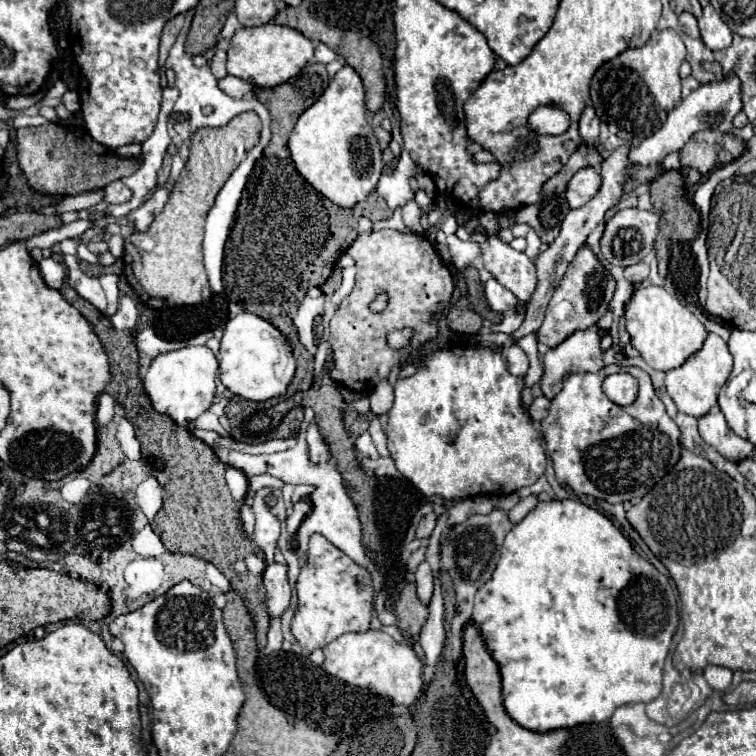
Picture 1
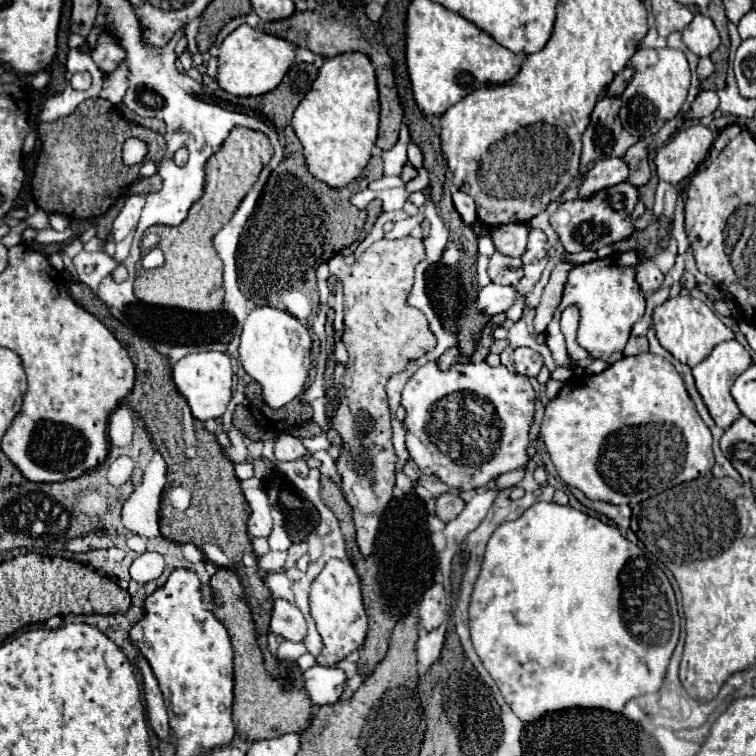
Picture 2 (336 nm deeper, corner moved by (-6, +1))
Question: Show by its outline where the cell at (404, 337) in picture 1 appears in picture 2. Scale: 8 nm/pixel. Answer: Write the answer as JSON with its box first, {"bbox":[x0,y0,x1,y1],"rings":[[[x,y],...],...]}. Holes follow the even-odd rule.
{"bbox":[402,361,534,491],"rings":[[[428,361],[424,367],[414,371],[402,391],[402,405],[406,409],[404,429],[406,429],[406,447],[410,459],[418,465],[424,475],[436,475],[448,487],[458,491],[474,491],[478,487],[486,487],[492,479],[502,473],[526,469],[530,463],[528,445],[530,445],[530,425],[534,421],[534,389],[530,379],[518,373],[510,373],[504,365],[490,367],[486,361],[482,363],[454,363],[446,371],[440,371],[436,361]],[[468,393],[474,397],[474,403],[452,403],[452,397]],[[482,401],[482,421],[478,421],[478,411]]]}

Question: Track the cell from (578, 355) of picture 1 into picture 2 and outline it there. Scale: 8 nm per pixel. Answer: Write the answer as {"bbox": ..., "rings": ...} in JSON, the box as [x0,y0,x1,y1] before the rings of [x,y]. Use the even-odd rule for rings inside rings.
{"bbox":[546,253,644,375],"rings":[[[618,253],[610,255],[606,259],[596,259],[584,265],[576,265],[566,281],[562,303],[558,305],[552,323],[546,329],[546,345],[550,347],[550,353],[558,367],[568,367],[574,371],[574,375],[582,375],[582,367],[574,365],[574,361],[568,355],[566,339],[560,331],[560,313],[564,307],[576,303],[580,307],[580,325],[578,325],[578,345],[590,347],[590,355],[598,359],[608,359],[612,353],[622,351],[632,325],[644,315],[644,293],[634,281],[634,267],[640,263],[636,253]]]}

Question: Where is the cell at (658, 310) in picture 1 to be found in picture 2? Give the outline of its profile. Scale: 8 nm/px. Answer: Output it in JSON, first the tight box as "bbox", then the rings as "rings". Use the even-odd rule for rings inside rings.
{"bbox":[652,295,734,367],"rings":[[[678,295],[672,299],[666,299],[662,305],[654,307],[652,313],[652,327],[656,333],[656,339],[660,341],[660,345],[672,353],[674,359],[678,359],[680,363],[694,367],[700,361],[704,361],[710,351],[728,339],[734,339],[734,333],[720,321],[720,317],[700,299],[694,299],[690,295]]]}

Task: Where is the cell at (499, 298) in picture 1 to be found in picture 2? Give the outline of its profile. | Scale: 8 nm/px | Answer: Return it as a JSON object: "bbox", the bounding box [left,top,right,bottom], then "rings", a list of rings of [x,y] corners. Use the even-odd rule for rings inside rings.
{"bbox":[478,283,516,317],"rings":[[[490,283],[482,287],[478,293],[478,309],[490,317],[508,311],[514,301],[516,301],[516,291],[514,287],[506,287],[506,285]]]}

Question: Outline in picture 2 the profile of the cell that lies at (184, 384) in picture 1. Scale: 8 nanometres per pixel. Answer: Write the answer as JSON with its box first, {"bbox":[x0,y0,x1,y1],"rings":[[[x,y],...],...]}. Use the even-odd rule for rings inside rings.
{"bbox":[172,351,232,421],"rings":[[[218,351],[190,353],[172,367],[172,379],[176,383],[178,393],[188,401],[192,415],[196,419],[206,421],[222,417],[232,397],[232,367],[230,357],[226,353]]]}

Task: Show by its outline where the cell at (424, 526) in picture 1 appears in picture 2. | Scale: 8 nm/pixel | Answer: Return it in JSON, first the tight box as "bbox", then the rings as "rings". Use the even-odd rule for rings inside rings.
{"bbox":[436,495,464,523],"rings":[[[442,495],[436,499],[436,515],[444,523],[456,519],[462,509],[464,509],[464,501],[456,495]]]}

